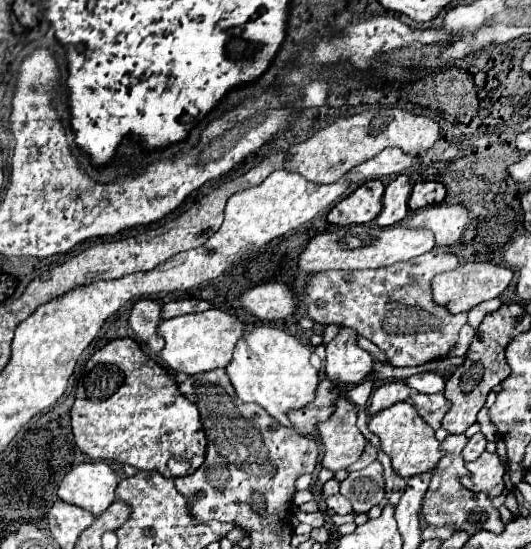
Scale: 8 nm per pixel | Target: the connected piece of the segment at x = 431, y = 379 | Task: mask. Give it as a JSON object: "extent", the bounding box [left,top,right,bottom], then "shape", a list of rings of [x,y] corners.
{"extent":[405,371,445,393],"shape":[[[425,371],[425,373],[417,373],[405,379],[405,383],[413,389],[417,389],[419,393],[443,393],[445,389],[445,377],[441,373],[435,371]]]}

